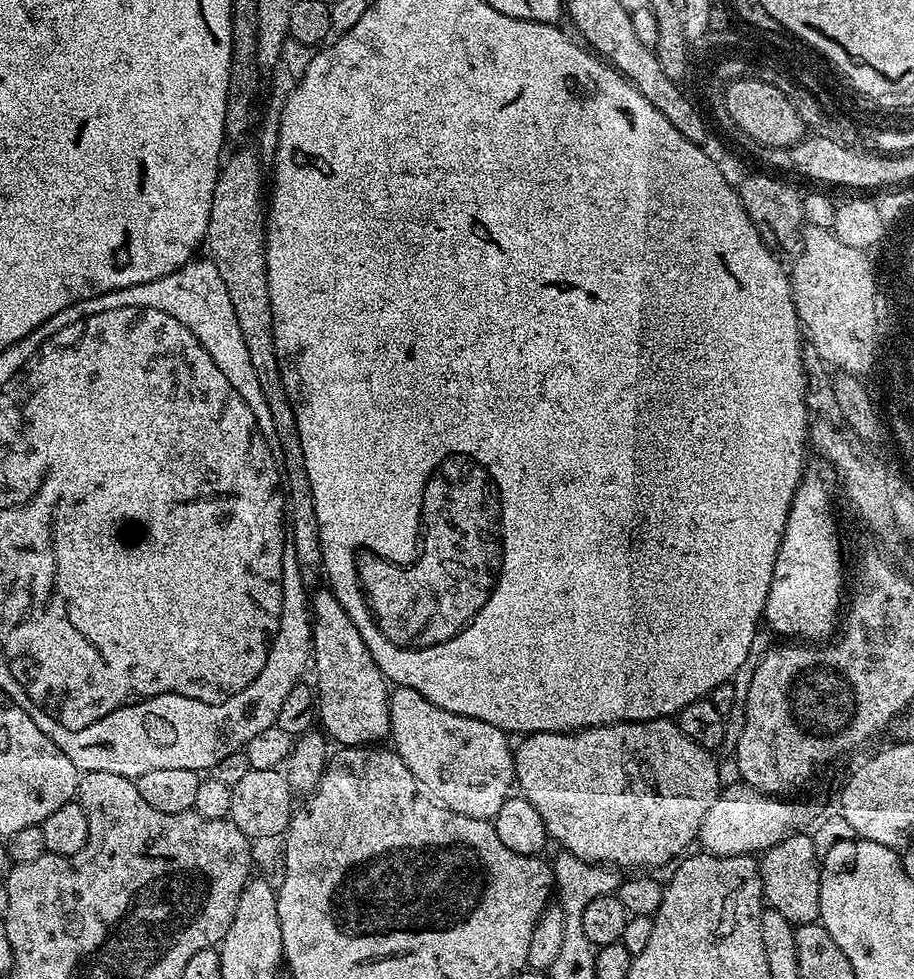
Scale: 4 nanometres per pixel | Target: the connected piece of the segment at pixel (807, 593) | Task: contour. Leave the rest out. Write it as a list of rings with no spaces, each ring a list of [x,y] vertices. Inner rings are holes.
[[[825,466],[809,467],[794,494],[794,502],[786,518],[786,530],[778,546],[778,558],[772,567],[770,594],[766,594],[764,607],[763,623],[769,624],[778,635],[784,636],[780,638],[791,638],[796,642],[824,642],[837,631],[838,617],[842,612],[840,595],[846,592],[846,564],[844,568],[840,561],[840,528],[836,525],[836,508],[832,505],[836,492],[838,496],[837,473]]]

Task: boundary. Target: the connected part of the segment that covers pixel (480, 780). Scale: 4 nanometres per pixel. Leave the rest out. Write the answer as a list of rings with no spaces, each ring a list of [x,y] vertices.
[[[397,687],[391,693],[388,713],[392,723],[390,740],[393,740],[391,743],[394,751],[402,758],[402,762],[406,762],[410,774],[418,778],[418,782],[432,795],[433,800],[466,818],[495,821],[498,810],[502,810],[502,802],[513,795],[516,780],[514,748],[513,745],[508,745],[509,733],[503,732],[498,726],[490,726],[490,722],[442,710],[434,706],[434,702],[422,698],[422,694],[409,688]]]

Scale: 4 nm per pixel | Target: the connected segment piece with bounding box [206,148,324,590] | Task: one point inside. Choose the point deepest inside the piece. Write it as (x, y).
(236, 240)

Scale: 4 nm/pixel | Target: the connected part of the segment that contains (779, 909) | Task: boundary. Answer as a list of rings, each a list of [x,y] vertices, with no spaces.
[[[793,834],[766,849],[759,857],[763,899],[792,926],[815,924],[820,919],[820,866],[811,835]]]

